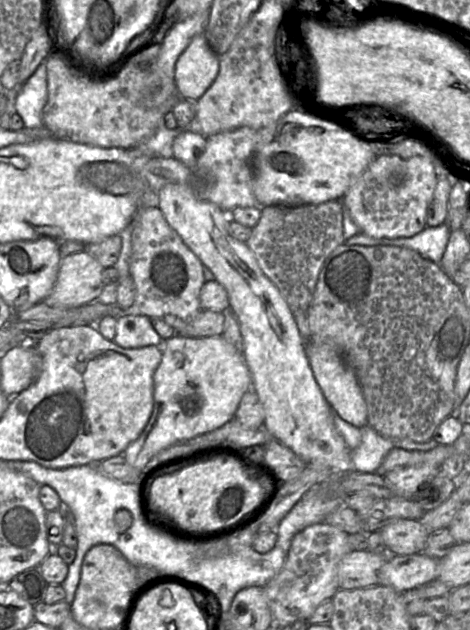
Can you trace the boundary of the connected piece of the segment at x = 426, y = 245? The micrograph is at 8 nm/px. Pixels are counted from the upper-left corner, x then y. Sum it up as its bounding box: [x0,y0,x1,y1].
[346,223,450,263]

